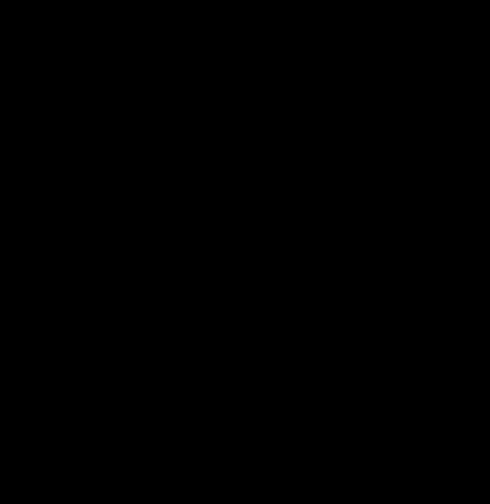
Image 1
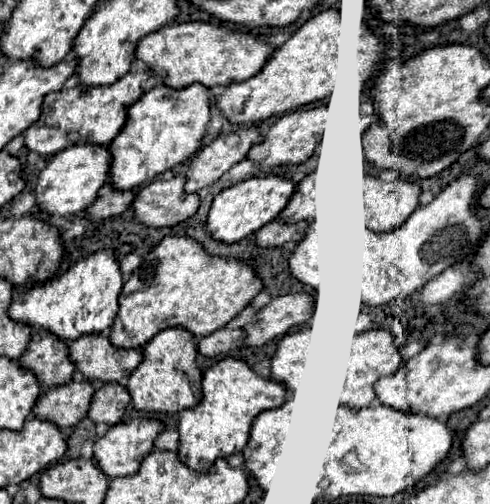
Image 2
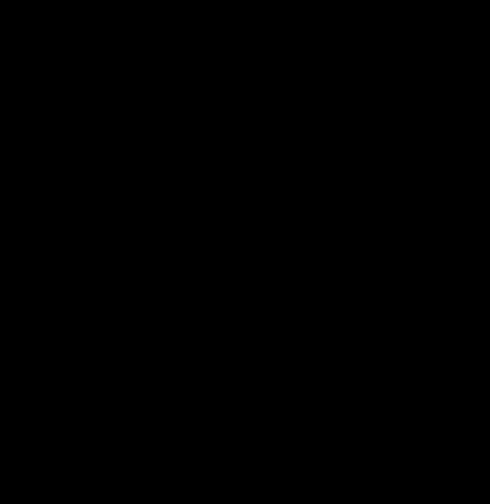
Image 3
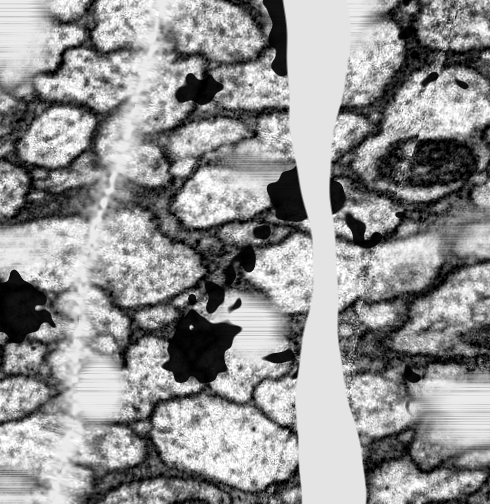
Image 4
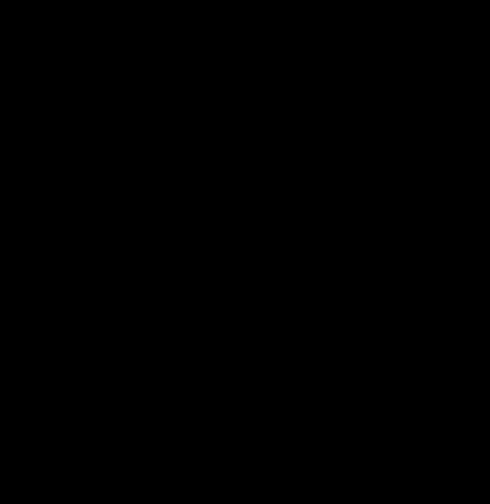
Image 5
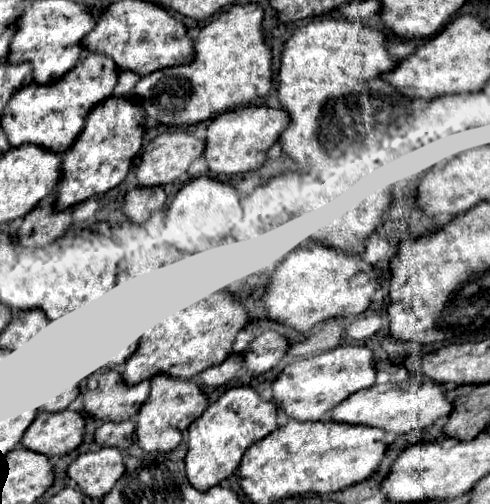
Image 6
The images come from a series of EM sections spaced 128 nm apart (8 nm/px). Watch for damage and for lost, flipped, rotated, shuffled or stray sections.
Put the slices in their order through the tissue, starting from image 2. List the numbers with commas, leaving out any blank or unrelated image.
2, 4, 6

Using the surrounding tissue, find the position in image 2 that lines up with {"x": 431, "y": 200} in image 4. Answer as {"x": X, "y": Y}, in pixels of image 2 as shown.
{"x": 427, "y": 176}

